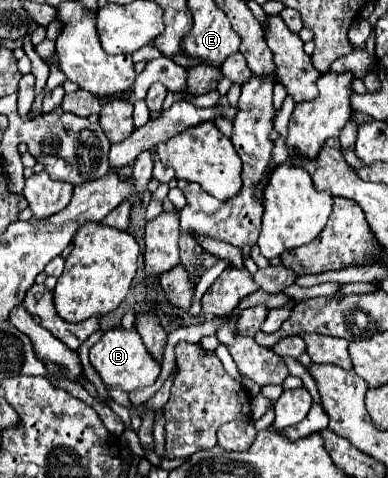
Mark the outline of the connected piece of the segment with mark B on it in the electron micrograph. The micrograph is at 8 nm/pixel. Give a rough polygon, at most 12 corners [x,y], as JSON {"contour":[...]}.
{"contour":[[108,329],[90,349],[106,385],[154,385],[160,363],[134,329]]}

